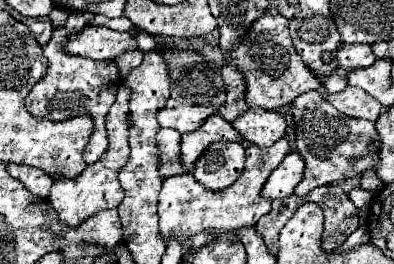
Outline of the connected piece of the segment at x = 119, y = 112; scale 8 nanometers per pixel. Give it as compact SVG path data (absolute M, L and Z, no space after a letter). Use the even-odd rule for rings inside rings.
M120 86L116 102L112 104L110 112L106 114L106 130L108 130L108 142L110 142L106 154L98 162L86 166L84 172L78 174L78 178L64 178L62 182L54 182L50 188L48 200L58 214L58 220L70 228L80 226L86 218L94 216L100 210L118 208L118 204L124 198L124 190L118 182L118 170L127 163L130 154L128 126L126 126L128 96L130 96L130 90L126 90L126 86Z

